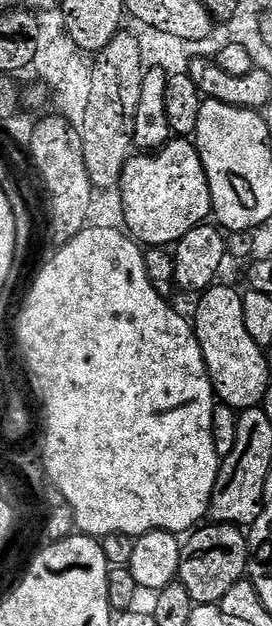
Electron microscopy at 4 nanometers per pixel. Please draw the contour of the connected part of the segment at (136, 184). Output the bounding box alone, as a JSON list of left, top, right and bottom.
[119,137,212,246]

